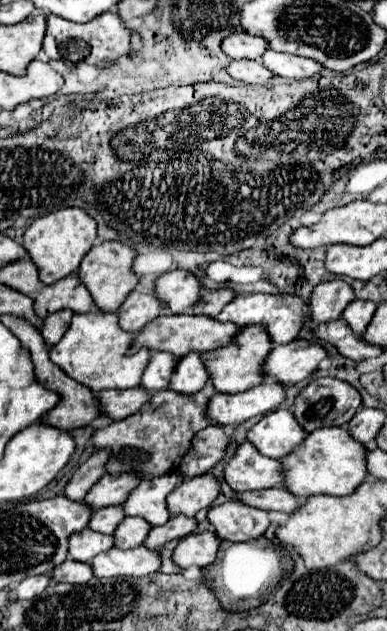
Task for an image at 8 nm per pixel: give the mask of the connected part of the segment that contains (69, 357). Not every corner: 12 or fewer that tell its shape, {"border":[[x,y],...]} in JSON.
{"border":[[117,313],[73,317],[51,361],[95,393],[141,385],[149,349]]}

